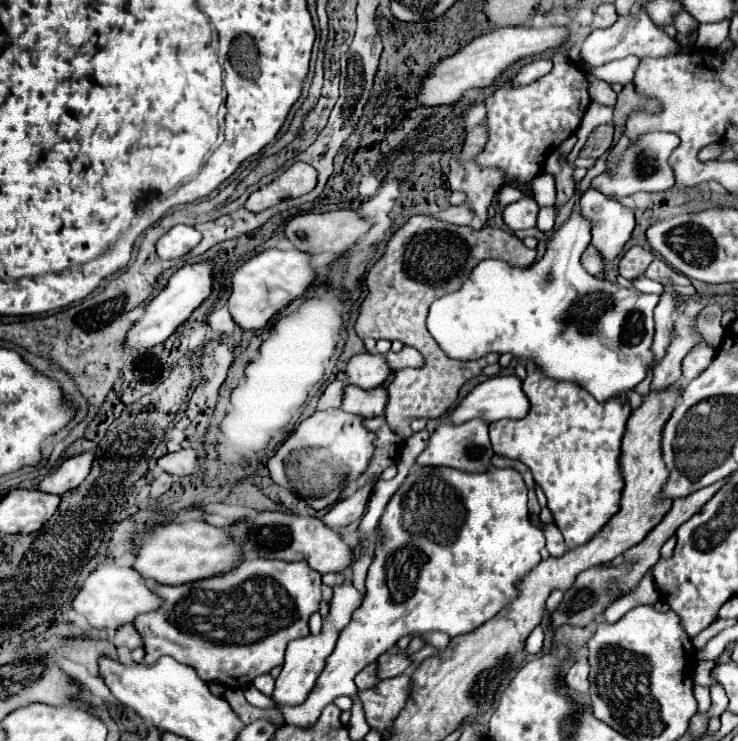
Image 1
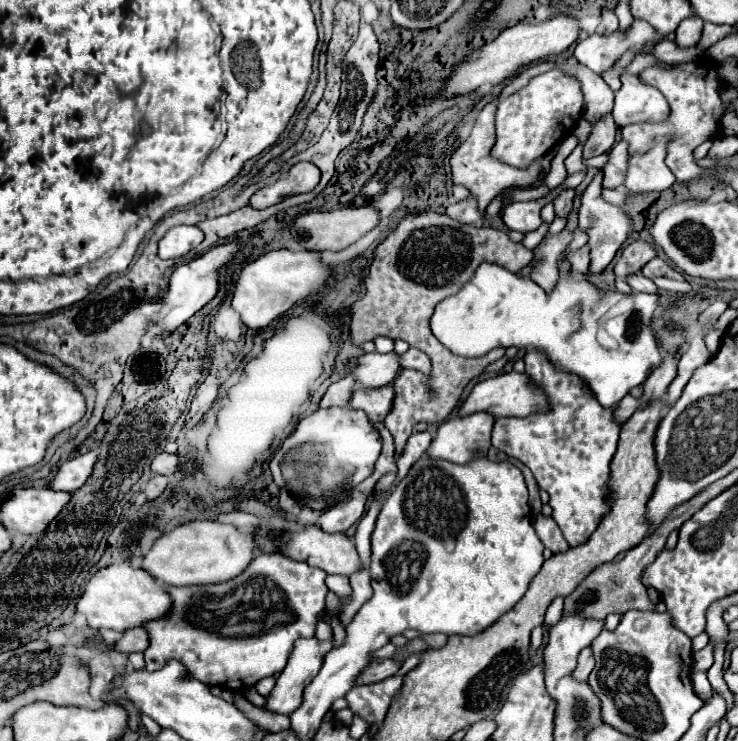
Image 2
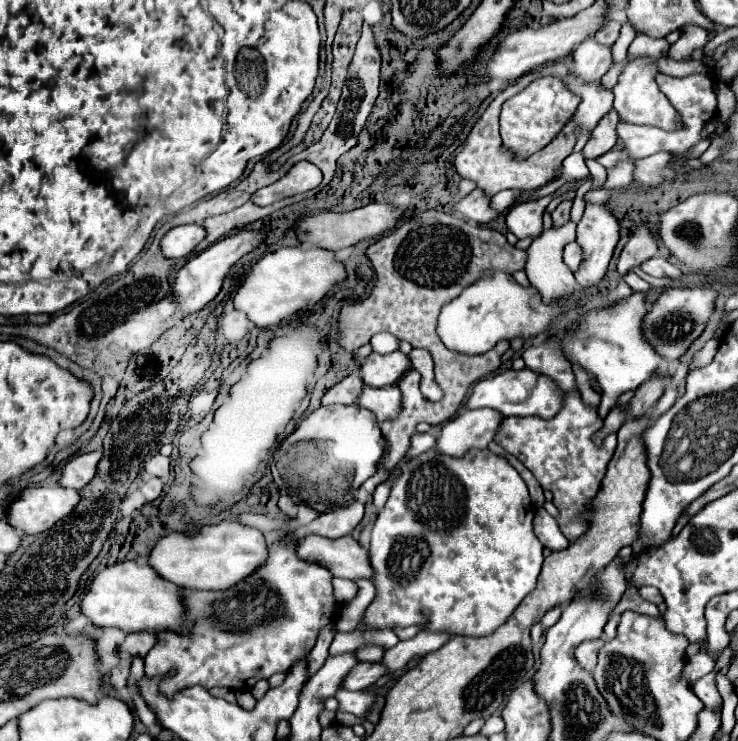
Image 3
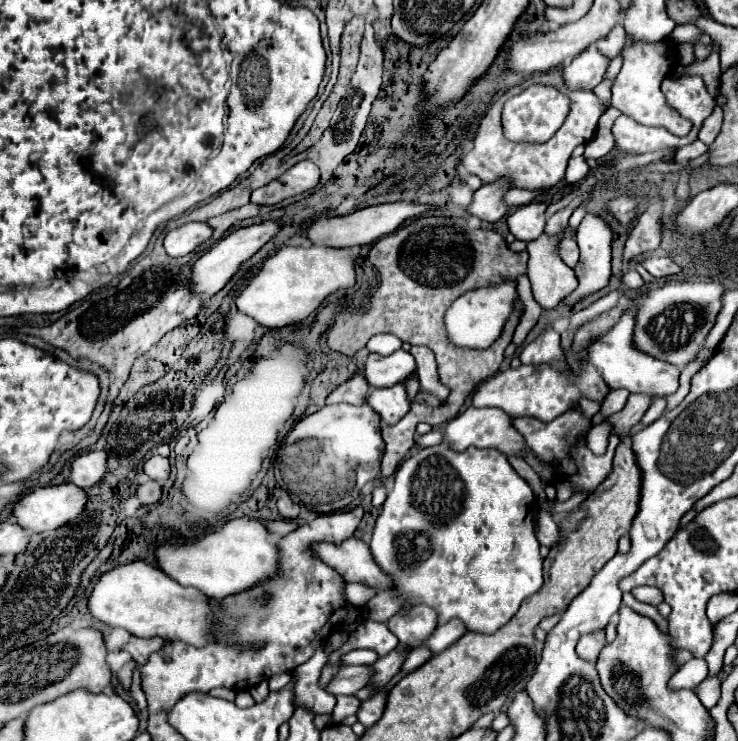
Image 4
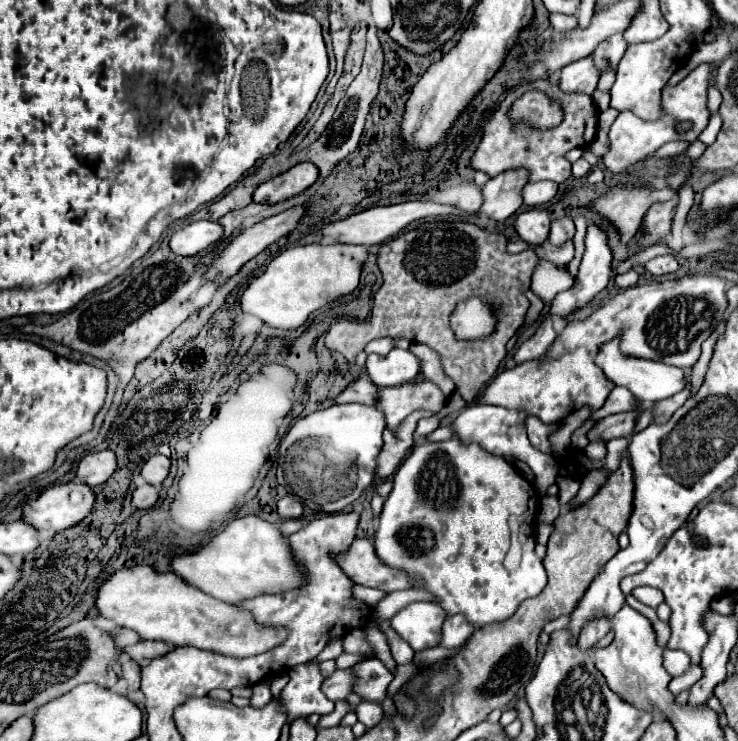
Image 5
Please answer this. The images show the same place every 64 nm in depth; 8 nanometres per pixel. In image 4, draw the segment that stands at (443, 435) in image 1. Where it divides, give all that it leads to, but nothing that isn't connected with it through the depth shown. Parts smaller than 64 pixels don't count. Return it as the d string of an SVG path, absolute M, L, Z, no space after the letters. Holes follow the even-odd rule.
M466 408L464 412L460 412L456 418L452 418L446 428L444 428L444 442L450 444L450 448L462 452L468 446L476 446L476 448L494 448L498 452L502 452L504 456L524 456L524 460L536 470L536 474L540 476L542 484L548 484L554 480L554 468L550 468L550 464L538 460L536 456L532 456L532 452L526 448L524 444L524 436L512 426L512 416L508 416L506 412L502 412L502 408Z

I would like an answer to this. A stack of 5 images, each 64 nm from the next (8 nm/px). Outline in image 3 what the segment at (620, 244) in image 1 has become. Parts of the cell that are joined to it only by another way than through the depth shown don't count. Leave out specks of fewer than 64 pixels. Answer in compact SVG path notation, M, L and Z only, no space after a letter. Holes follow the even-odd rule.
M593 159L586 160L591 178L594 178L594 188L602 186L606 181L606 169ZM586 204L584 216L578 222L578 244L582 246L584 252L584 260L580 264L580 270L576 270L576 280L582 288L590 288L590 286L598 286L602 282L602 278L606 276L614 246L618 244L620 238L620 226L618 220L606 210L606 206L602 204Z

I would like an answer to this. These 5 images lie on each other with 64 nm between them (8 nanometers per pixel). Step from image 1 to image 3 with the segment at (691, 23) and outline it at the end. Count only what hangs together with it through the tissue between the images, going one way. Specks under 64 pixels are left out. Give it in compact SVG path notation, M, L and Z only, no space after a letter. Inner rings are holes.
M684 26L684 36L670 46L668 56L674 60L682 60L686 62L686 58L696 50L696 48L704 48L708 42L708 32L700 26Z

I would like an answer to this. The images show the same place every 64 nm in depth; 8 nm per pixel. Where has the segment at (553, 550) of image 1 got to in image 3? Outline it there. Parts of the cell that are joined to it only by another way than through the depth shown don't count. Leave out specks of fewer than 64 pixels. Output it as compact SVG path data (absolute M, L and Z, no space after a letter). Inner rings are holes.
M544 508L534 518L534 532L536 532L536 538L542 542L542 546L550 550L564 550L570 544L566 536L560 532L558 522Z

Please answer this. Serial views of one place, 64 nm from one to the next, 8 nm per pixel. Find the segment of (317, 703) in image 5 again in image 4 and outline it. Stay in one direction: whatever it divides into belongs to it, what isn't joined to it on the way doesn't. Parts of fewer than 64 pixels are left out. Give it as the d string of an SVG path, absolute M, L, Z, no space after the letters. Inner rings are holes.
M324 646L316 650L316 656L312 656L306 664L292 670L294 680L294 704L296 708L310 710L314 714L330 714L334 710L336 698L330 696L320 686L320 674L326 664L328 656L324 654Z

